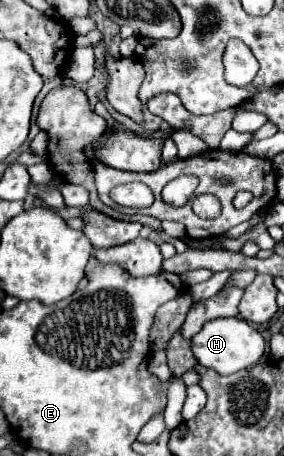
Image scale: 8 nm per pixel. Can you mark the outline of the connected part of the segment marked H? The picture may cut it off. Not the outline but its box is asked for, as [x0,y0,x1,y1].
[191,318,265,374]

